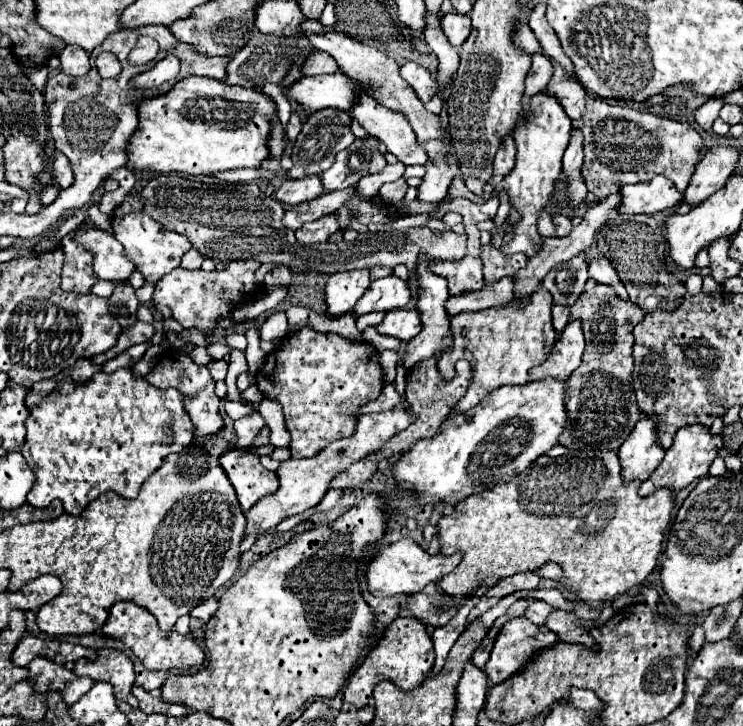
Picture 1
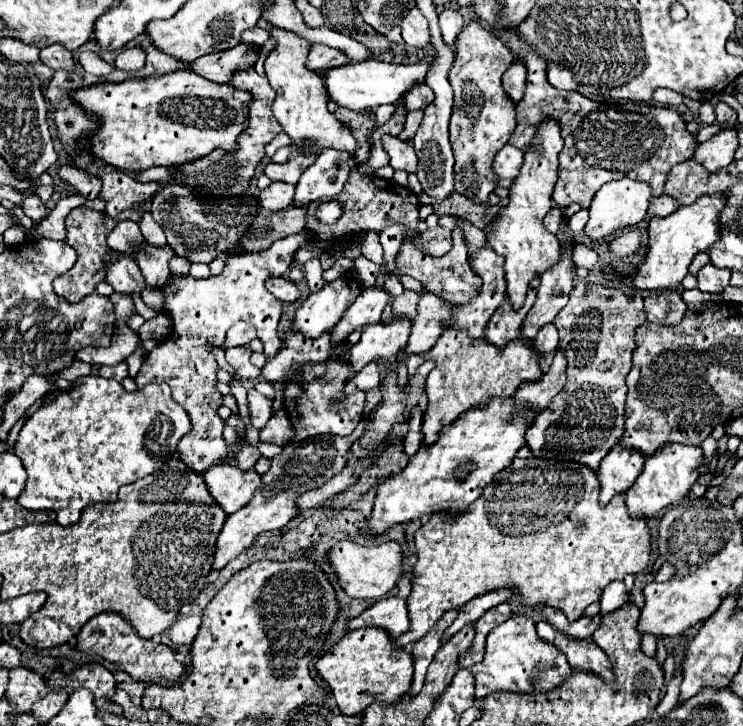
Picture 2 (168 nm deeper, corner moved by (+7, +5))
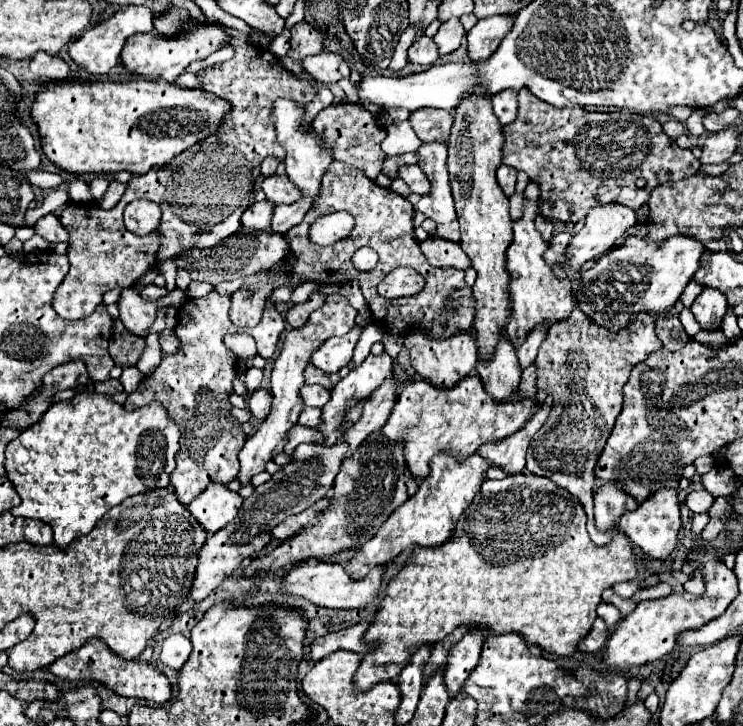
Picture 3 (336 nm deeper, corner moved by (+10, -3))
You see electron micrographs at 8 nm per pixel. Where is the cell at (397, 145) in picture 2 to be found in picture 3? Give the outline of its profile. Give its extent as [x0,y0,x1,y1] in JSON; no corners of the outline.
[400,166,430,194]

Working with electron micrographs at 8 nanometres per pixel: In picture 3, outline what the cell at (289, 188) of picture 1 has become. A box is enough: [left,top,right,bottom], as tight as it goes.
[242,200,274,232]

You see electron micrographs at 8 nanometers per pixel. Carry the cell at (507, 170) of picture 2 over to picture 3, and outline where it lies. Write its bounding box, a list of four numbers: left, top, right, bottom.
[498,164,516,198]

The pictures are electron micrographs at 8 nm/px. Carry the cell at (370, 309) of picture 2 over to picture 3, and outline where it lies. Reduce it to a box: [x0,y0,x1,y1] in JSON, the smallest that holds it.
[310,326,362,374]

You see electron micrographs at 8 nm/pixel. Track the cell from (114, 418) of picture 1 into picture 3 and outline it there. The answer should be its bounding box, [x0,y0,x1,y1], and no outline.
[6,392,178,548]

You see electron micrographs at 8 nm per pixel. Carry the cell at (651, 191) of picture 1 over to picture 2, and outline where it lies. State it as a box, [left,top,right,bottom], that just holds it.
[585,178,653,242]

